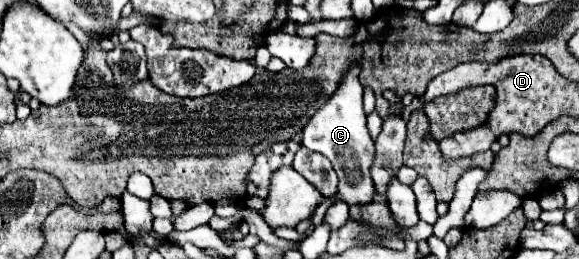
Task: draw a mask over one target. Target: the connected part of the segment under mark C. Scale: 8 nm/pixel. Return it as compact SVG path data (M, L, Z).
M352 63L348 71L344 71L344 79L340 79L340 87L334 91L332 99L312 115L308 125L302 129L302 143L310 151L318 151L326 155L338 173L340 185L338 193L332 199L354 203L370 203L374 197L374 183L370 177L370 165L374 161L374 141L366 129L366 113L362 109L362 83L358 79L360 63Z

